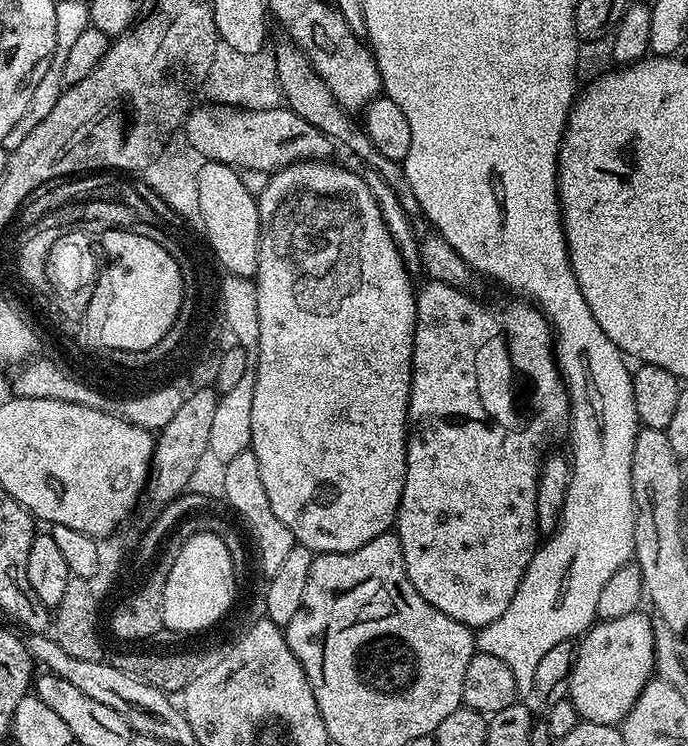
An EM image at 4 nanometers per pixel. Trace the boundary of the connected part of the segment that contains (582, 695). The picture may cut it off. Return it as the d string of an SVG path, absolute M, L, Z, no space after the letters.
M637 610L626 614L624 618L600 620L584 633L576 650L576 661L572 667L572 677L568 683L567 699L571 700L581 721L589 724L619 725L624 715L634 706L638 694L653 679L658 649L653 621L643 616L643 611Z

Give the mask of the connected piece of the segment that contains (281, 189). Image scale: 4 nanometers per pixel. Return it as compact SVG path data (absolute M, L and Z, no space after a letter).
M310 160L310 161L307 161L307 162L301 162L301 163L299 163L299 164L288 164L288 165L286 165L286 166L285 166L285 167L284 167L284 168L282 168L282 169L279 169L279 170L277 170L277 171L275 171L275 172L273 172L273 173L271 173L271 175L269 175L269 176L268 176L268 177L267 177L267 180L268 180L268 185L266 185L266 186L265 186L265 188L264 188L264 189L262 189L262 190L261 190L261 192L258 192L258 203L259 203L259 206L260 206L260 249L259 249L259 250L258 250L258 266L257 266L257 267L256 267L256 274L255 274L255 277L254 277L254 283L255 283L255 285L256 285L256 289L257 289L257 290L258 290L258 349L257 349L257 350L256 350L256 352L255 352L255 354L254 354L254 371L255 371L255 374L256 374L256 381L255 381L255 382L254 382L254 403L253 403L253 406L252 406L252 410L251 410L251 414L250 414L250 434L251 434L251 435L252 435L252 443L251 443L251 445L250 445L250 451L251 451L251 452L252 452L252 453L254 453L254 454L255 454L255 455L256 455L256 457L257 457L257 458L258 458L258 466L262 466L262 486L266 486L266 498L270 498L270 510L274 510L274 514L275 514L275 516L276 516L276 517L278 517L278 519L280 519L280 521L282 521L282 522L283 522L283 524L284 524L284 525L286 525L286 527L287 527L287 528L289 528L289 529L290 529L290 534L294 534L294 538L295 538L295 539L296 539L296 543L297 543L297 544L301 544L301 545L302 545L302 546L306 546L306 547L307 547L307 548L308 548L308 549L310 549L310 551L312 551L312 553L314 553L314 554L319 554L319 553L321 553L321 552L349 552L349 551L350 551L350 550L358 550L358 549L359 549L359 548L361 548L361 547L362 547L362 546L366 546L366 542L374 542L374 538L378 538L378 534L382 534L382 533L383 533L383 532L386 532L386 531L389 531L389 529L391 529L391 528L392 528L392 527L393 527L393 525L395 525L395 523L396 523L396 511L397 511L397 510L398 510L398 509L400 509L400 499L401 499L401 498L402 498L402 490L403 490L403 489L404 489L404 479L405 479L405 478L406 478L406 450L407 450L407 449L408 449L408 403L409 403L409 402L410 402L410 394L411 394L411 393L412 393L412 355L413 355L413 354L414 354L414 330L415 330L415 329L416 329L416 297L417 297L417 293L416 293L416 292L415 292L415 291L414 291L414 288L413 288L413 292L412 292L412 280L411 280L411 278L410 278L410 277L408 277L408 268L407 268L407 266L406 266L406 265L404 265L404 256L403 256L403 254L402 254L402 253L400 253L400 248L399 248L399 246L398 246L398 245L396 245L396 240L395 240L395 238L394 238L394 237L392 237L392 232L391 232L391 230L390 230L390 229L388 229L388 224L387 224L387 222L386 222L386 221L384 221L384 212L383 212L383 210L382 210L382 209L380 209L380 204L379 204L379 202L378 202L378 201L376 201L376 196L375 196L375 194L374 194L374 193L372 193L372 188L371 188L371 186L370 186L370 185L368 185L368 184L367 184L367 182L366 182L366 181L364 181L364 180L363 180L363 178L362 178L362 177L360 177L360 176L359 176L359 174L358 174L358 173L356 173L356 172L351 172L351 170L350 170L350 169L348 169L348 168L339 168L339 166L338 166L338 165L336 165L336 164L328 164L328 163L332 163L332 162L325 162L325 161L324 161L324 160Z

